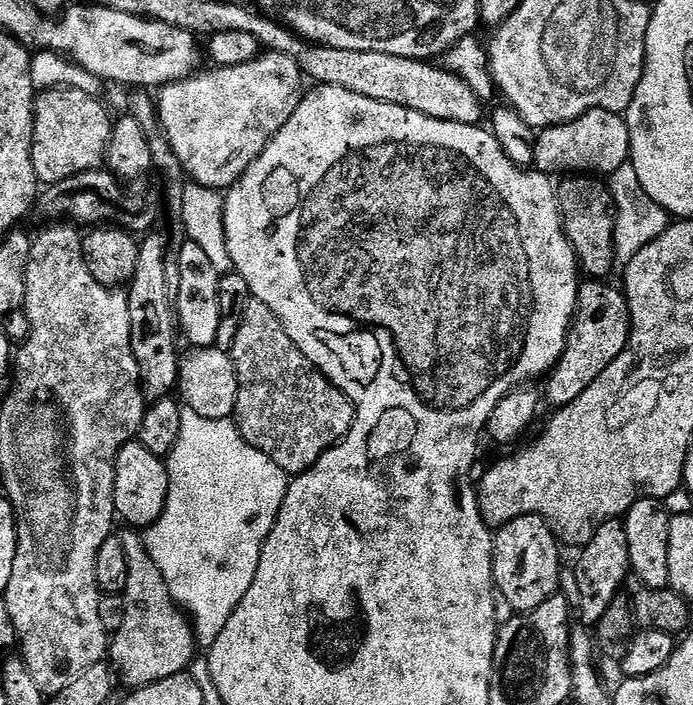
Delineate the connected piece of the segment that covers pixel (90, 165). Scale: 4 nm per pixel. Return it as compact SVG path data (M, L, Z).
M63 86L49 88L37 95L34 126L32 127L32 161L34 162L34 174L41 185L61 184L66 178L99 169L105 163L112 137L114 116L104 109L100 98L99 95L91 92Z

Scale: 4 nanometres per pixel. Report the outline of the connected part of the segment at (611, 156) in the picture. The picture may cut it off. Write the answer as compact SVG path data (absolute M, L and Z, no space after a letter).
M595 108L570 123L543 129L534 145L534 166L547 176L595 174L609 176L631 157L627 121L616 112Z

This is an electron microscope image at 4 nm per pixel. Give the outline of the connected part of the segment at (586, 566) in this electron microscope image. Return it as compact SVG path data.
M619 519L608 520L590 538L590 542L579 549L580 561L574 565L578 582L578 616L585 625L596 626L616 596L621 595L624 579L630 576L630 546L626 546L626 530Z

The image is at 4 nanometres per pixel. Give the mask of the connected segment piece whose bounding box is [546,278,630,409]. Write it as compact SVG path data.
M588 278L581 283L580 293L576 299L576 314L572 327L568 329L568 341L564 344L564 352L560 361L552 369L548 380L546 400L552 403L553 409L565 408L622 350L628 341L630 321L628 319L628 299L619 287L614 288L600 278Z

